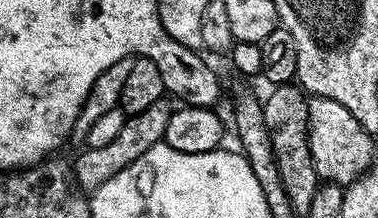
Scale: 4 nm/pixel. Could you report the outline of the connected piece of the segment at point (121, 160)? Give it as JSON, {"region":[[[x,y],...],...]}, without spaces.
{"region":[[[162,99],[151,103],[151,107],[147,107],[147,111],[139,111],[126,116],[123,127],[119,130],[119,135],[115,140],[105,144],[104,147],[82,148],[78,152],[82,153],[77,158],[72,158],[71,168],[74,182],[82,190],[92,191],[99,188],[107,179],[111,179],[111,175],[119,175],[119,171],[123,171],[123,167],[131,167],[131,163],[135,163],[135,159],[139,159],[139,155],[143,155],[143,151],[151,151],[151,147],[164,142],[165,132],[174,110],[175,105],[172,100]]]}

